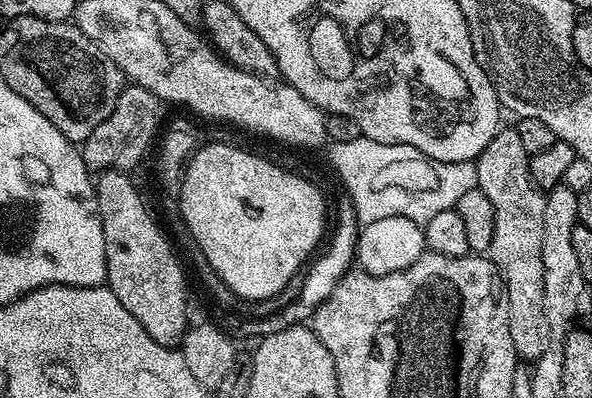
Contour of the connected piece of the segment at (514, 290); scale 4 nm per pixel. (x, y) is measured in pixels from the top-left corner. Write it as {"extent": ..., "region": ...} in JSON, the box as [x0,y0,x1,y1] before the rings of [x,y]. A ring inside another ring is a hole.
{"extent":[476,128,546,364],"region":[[[514,128],[499,129],[498,135],[489,142],[484,148],[484,152],[478,155],[476,159],[478,170],[477,189],[484,192],[484,196],[488,196],[488,204],[492,204],[494,209],[494,243],[489,248],[488,254],[494,263],[494,267],[498,270],[498,275],[502,277],[502,283],[506,286],[506,295],[508,296],[508,328],[512,332],[512,344],[514,351],[518,353],[519,359],[523,363],[532,364],[542,355],[546,347],[546,321],[544,320],[544,260],[542,259],[542,241],[544,240],[544,204],[546,203],[546,194],[539,190],[538,185],[532,180],[530,175],[530,155],[524,150],[523,141]]]}

